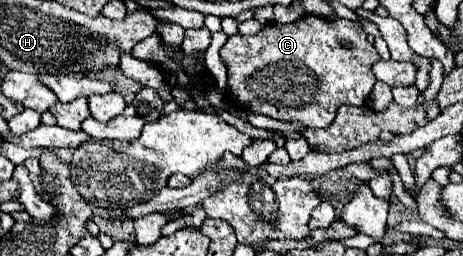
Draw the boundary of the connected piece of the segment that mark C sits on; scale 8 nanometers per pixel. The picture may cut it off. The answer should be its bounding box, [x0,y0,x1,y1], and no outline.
[221,16,379,128]

